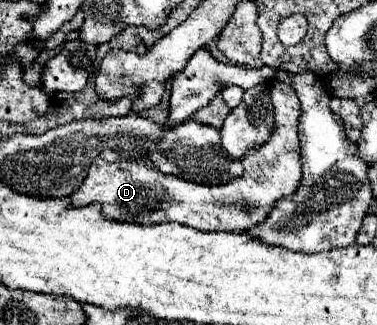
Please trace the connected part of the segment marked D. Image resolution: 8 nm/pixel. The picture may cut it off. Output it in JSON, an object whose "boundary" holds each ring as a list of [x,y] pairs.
{"boundary":[[[275,81],[271,87],[271,101],[273,101],[273,115],[275,115],[273,135],[269,135],[269,139],[261,147],[245,153],[245,159],[243,159],[245,171],[241,177],[237,177],[225,185],[215,185],[215,187],[213,185],[197,185],[197,183],[189,183],[189,181],[175,177],[175,175],[163,175],[161,171],[157,171],[157,167],[153,163],[149,163],[145,159],[137,159],[137,161],[123,161],[121,159],[115,163],[107,163],[105,159],[97,157],[97,159],[93,159],[85,181],[81,183],[81,187],[71,197],[73,207],[89,205],[89,203],[101,203],[107,219],[125,221],[125,223],[141,223],[141,225],[177,221],[181,225],[189,225],[189,227],[199,229],[199,231],[243,233],[243,231],[255,227],[257,223],[263,223],[263,219],[277,205],[277,201],[287,197],[287,195],[293,195],[301,183],[301,155],[299,155],[299,139],[297,139],[299,99],[297,99],[293,87],[289,87],[281,81]]]}

